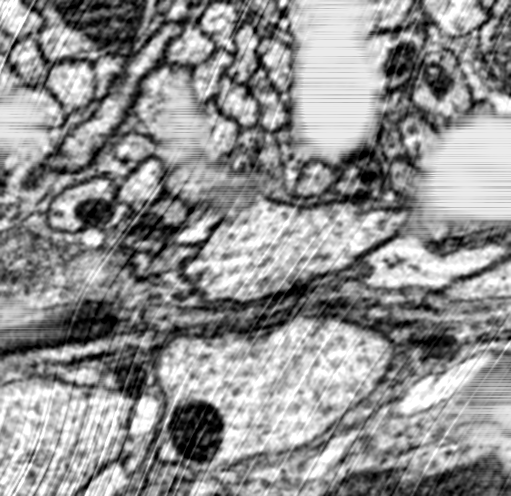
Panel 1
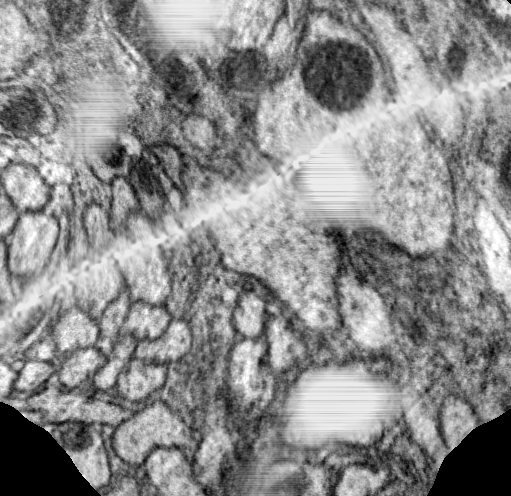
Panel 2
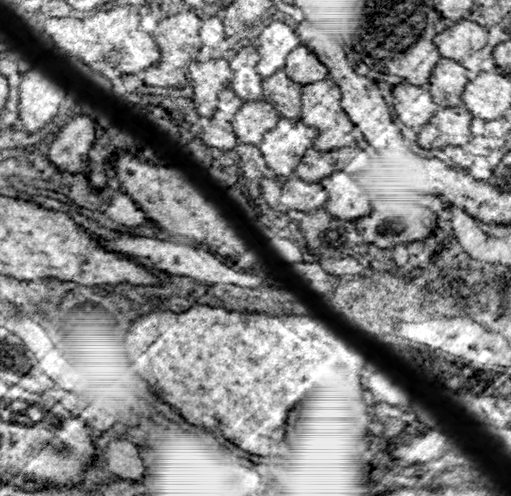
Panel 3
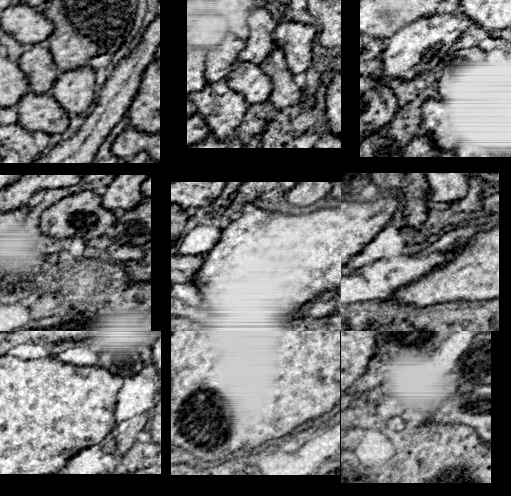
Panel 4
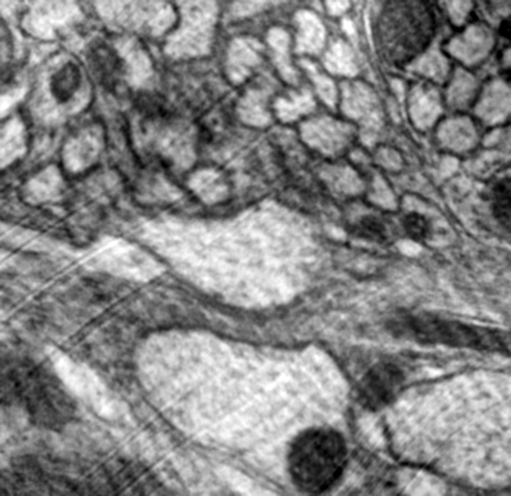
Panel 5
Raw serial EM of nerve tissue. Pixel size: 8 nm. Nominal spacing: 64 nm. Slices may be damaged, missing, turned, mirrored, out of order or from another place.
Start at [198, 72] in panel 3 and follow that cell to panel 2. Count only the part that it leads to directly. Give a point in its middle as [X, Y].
[137, 380]

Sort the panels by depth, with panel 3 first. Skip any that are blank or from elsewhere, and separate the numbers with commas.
3, 4, 1, 5, 2

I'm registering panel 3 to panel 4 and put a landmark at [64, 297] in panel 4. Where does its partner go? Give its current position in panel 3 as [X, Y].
[404, 313]

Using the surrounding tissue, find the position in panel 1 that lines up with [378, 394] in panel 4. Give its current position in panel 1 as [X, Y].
[396, 407]

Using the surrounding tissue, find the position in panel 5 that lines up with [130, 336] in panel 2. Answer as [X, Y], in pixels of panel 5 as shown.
[298, 86]

